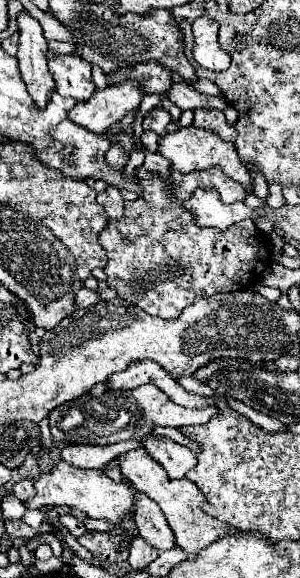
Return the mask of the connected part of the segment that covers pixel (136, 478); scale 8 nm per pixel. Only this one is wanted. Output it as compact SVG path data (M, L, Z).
M144 448L140 450L134 450L134 452L128 452L124 456L118 458L120 460L120 470L122 470L122 476L126 480L130 480L140 492L144 492L146 496L150 496L164 512L166 520L168 520L168 526L172 528L174 536L176 536L176 544L188 554L188 560L196 560L198 552L202 548L206 548L208 544L220 540L220 538L226 538L226 536L238 536L240 532L234 528L234 526L224 526L224 522L218 522L214 520L212 516L208 516L202 506L206 504L206 498L204 494L188 480L188 478L182 478L182 480L174 480L170 478L162 468L160 464L156 464L146 452Z

